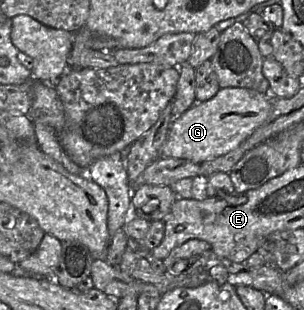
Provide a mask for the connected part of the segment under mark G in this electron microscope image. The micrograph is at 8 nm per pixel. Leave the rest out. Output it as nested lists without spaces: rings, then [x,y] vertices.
[[[242,87],[220,88],[209,100],[195,102],[176,118],[162,147],[161,157],[179,158],[202,164],[237,149],[269,117],[274,98]]]

